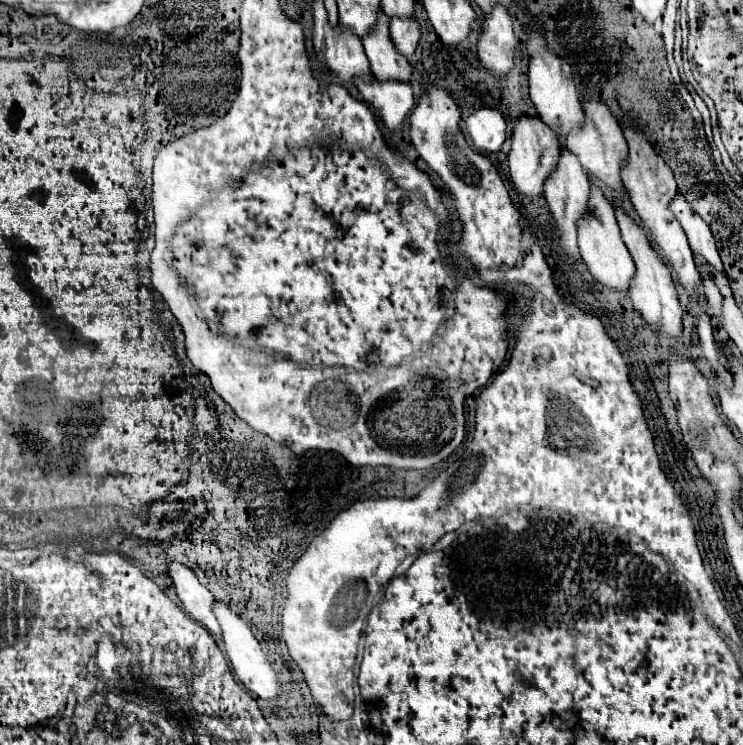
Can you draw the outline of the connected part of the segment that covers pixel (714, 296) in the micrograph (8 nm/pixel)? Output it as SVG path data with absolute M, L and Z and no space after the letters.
M709 278L703 280L703 288L705 288L705 296L707 296L707 300L711 304L711 310L713 310L711 316L715 320L719 320L721 318L721 294L719 294L717 286L713 284L713 280L709 280Z

